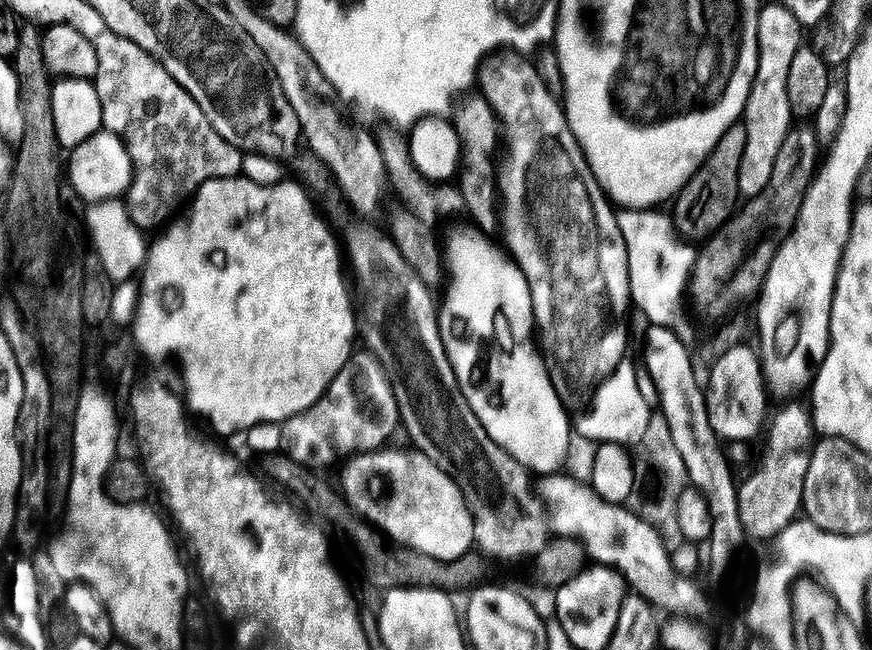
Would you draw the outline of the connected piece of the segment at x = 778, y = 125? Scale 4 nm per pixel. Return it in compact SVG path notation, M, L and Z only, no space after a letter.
M778 2L765 3L758 14L758 70L754 74L754 82L750 86L750 94L746 98L746 106L742 123L746 130L746 150L742 150L742 162L738 166L738 186L740 195L744 198L751 198L762 194L766 190L766 182L770 182L770 173L774 170L774 158L778 158L778 149L782 146L782 138L786 138L788 129L793 127L794 117L790 98L786 98L786 78L790 74L790 62L794 54L801 48L800 40L802 25L786 6Z

